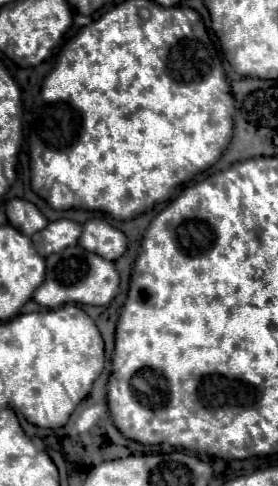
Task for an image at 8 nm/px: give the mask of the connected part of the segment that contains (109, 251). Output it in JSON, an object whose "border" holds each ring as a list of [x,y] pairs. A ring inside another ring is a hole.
{"border":[[[92,218],[84,224],[78,244],[84,250],[94,252],[94,254],[114,262],[126,250],[126,236],[118,228],[110,226],[106,220]]]}

